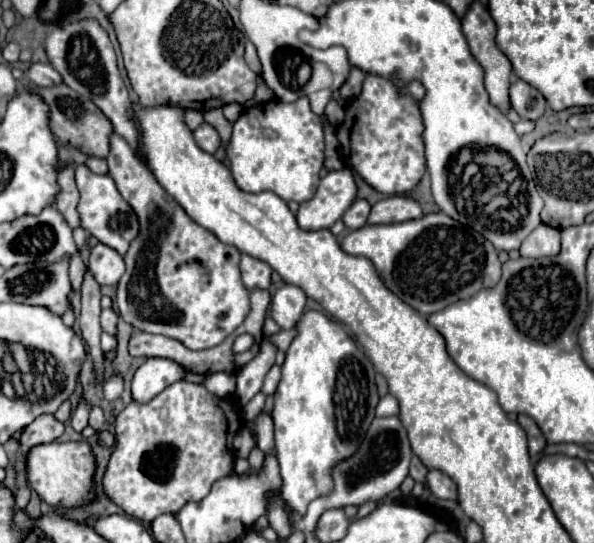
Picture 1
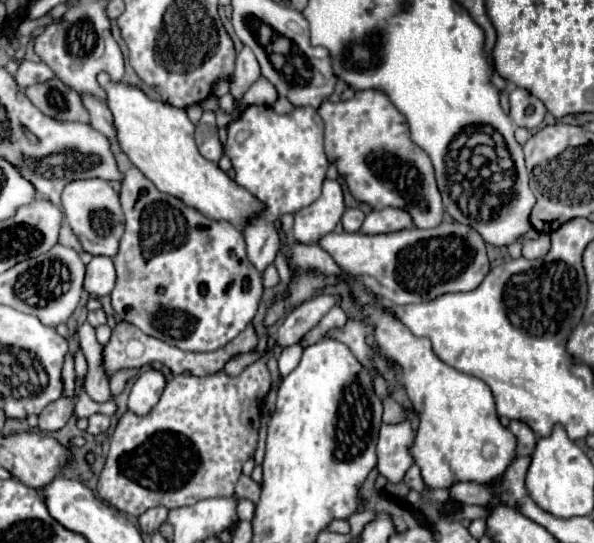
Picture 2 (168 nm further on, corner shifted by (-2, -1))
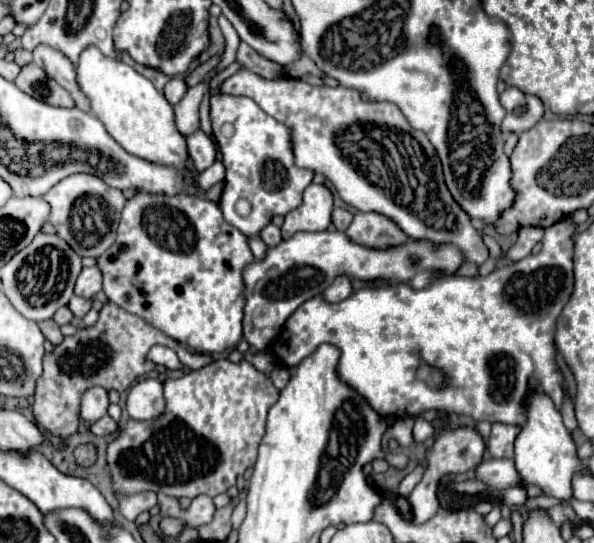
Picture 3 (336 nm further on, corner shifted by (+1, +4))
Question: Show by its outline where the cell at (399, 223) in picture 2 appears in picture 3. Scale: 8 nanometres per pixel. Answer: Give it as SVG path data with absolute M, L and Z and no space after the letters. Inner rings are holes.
M357 212L345 234L351 242L375 250L397 248L409 240L393 220L375 212Z

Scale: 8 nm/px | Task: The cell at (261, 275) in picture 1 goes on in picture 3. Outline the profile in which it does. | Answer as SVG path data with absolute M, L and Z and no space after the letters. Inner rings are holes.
M219 92L211 96L209 104L213 136L219 144L221 162L227 172L219 208L225 222L239 228L245 236L259 236L261 228L267 226L273 216L285 216L289 210L295 210L301 204L301 194L311 184L313 172L295 166L289 128L277 122L273 116L265 114L251 98ZM225 124L233 126L233 132L229 136L223 136L221 128ZM241 198L251 204L251 212L247 216L239 216L235 210L235 204Z

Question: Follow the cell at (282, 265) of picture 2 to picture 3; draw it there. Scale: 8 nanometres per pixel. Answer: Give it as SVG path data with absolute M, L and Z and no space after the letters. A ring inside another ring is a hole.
M267 224L267 226L261 230L259 238L261 238L267 246L277 246L277 244L281 242L281 230L279 230L275 224Z

